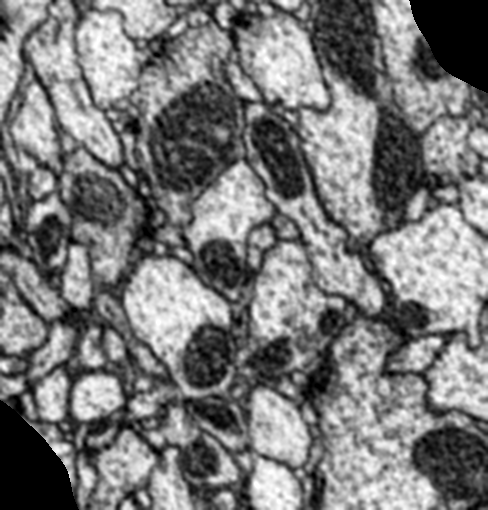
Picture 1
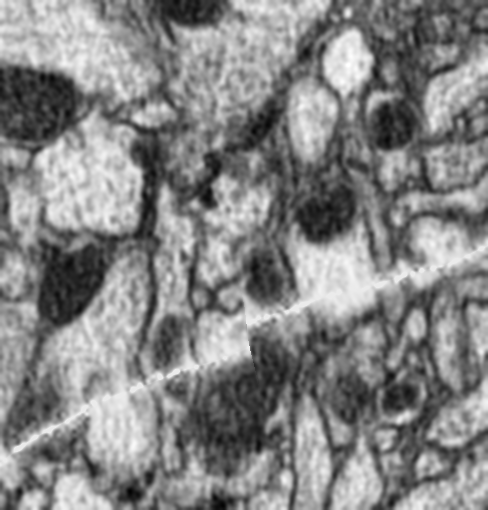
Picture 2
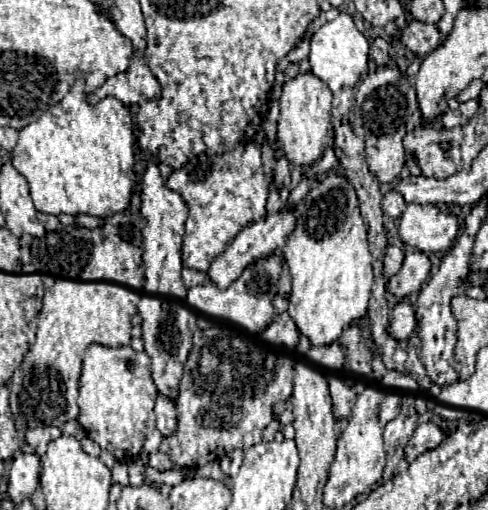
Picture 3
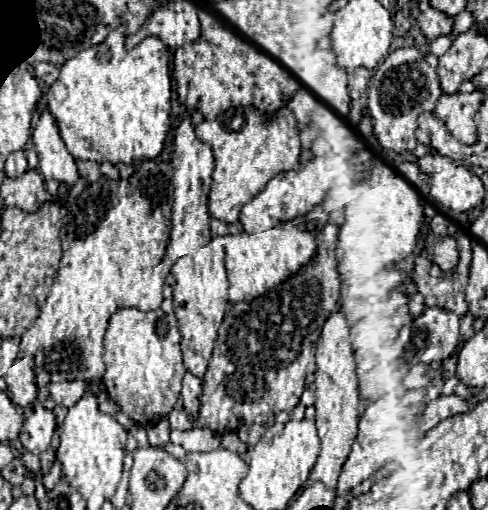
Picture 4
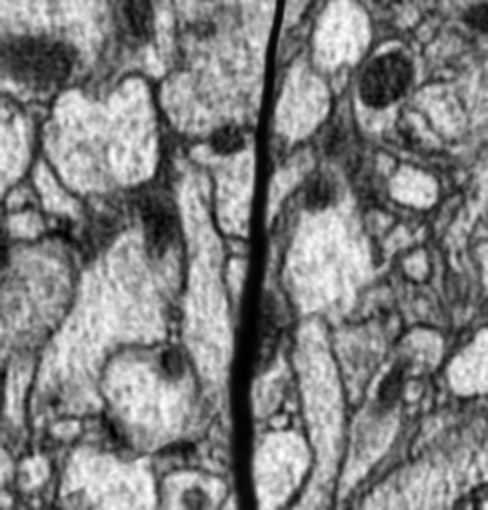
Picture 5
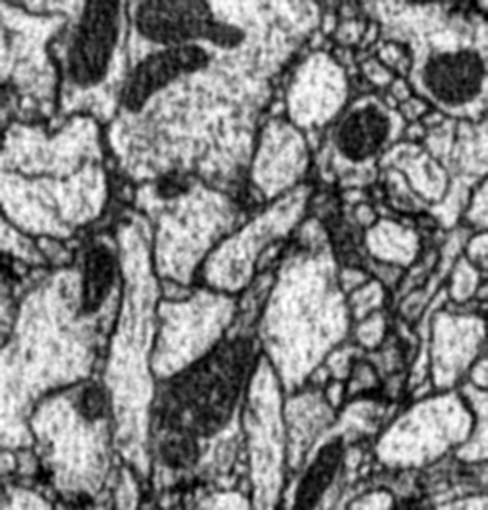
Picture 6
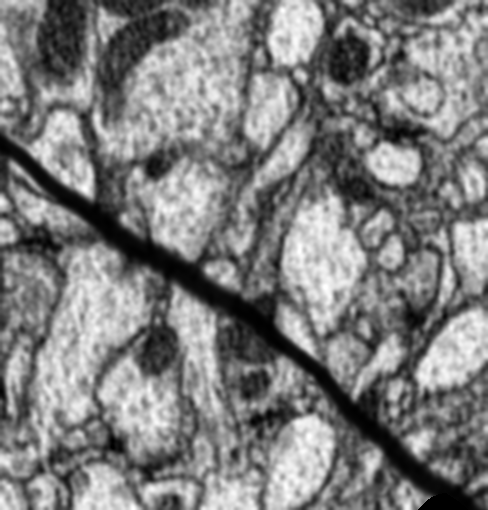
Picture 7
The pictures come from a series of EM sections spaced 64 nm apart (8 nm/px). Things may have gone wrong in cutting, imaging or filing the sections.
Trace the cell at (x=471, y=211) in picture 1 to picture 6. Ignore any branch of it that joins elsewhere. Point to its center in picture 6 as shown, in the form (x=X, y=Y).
(x=10, y=242)

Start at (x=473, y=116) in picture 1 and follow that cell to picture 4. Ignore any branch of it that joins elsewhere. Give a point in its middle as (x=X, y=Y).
(x=29, y=193)

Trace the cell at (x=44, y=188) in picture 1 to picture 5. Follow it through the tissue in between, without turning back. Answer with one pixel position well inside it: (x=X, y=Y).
(x=413, y=391)

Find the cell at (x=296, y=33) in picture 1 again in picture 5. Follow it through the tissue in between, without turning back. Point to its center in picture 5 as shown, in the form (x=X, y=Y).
(x=154, y=410)

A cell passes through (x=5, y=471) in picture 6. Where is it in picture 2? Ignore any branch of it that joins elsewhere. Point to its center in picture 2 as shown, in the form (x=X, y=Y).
(x=43, y=470)

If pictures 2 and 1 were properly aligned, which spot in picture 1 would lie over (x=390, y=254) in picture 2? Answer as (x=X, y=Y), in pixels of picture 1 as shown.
(x=131, y=353)

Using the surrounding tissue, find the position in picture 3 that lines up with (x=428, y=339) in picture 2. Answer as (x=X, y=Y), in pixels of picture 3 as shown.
(x=415, y=338)

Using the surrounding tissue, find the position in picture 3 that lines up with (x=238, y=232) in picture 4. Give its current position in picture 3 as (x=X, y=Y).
(x=211, y=282)

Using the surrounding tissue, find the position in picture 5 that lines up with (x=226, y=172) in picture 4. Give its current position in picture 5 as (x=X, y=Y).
(x=229, y=190)

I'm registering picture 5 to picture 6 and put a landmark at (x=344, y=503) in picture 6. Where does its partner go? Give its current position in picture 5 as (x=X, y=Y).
(x=407, y=436)

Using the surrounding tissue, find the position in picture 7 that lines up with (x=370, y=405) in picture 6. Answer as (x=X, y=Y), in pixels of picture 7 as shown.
(x=404, y=330)

